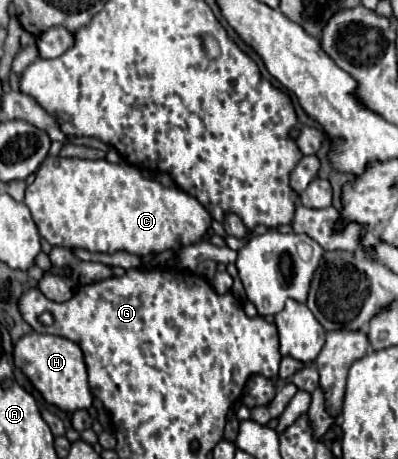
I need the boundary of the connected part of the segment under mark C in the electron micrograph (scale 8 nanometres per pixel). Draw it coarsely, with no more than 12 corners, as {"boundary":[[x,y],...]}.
{"boundary":[[47,156],[25,192],[53,246],[149,256],[209,212],[129,164]]}

